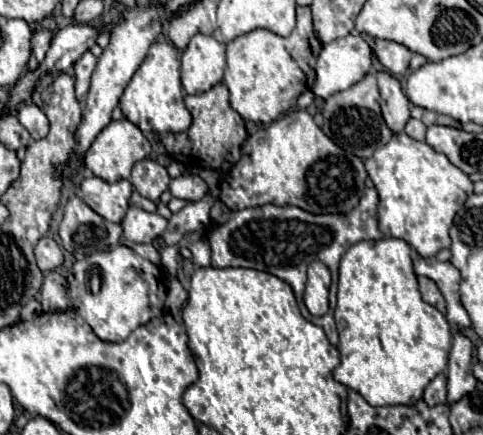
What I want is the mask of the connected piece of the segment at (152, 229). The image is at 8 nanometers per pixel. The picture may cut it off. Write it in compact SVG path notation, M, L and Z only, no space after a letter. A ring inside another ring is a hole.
M129 207L123 219L123 233L133 243L153 243L167 227L167 221L157 213L147 213L139 207Z

